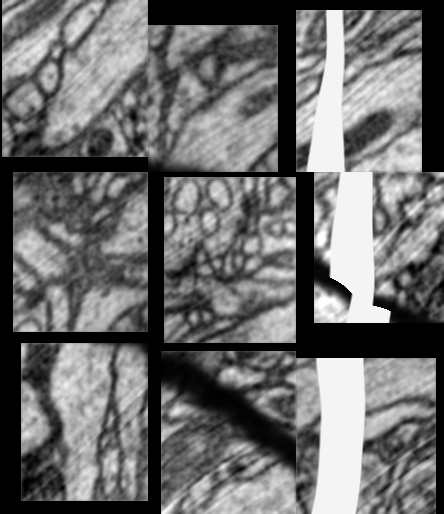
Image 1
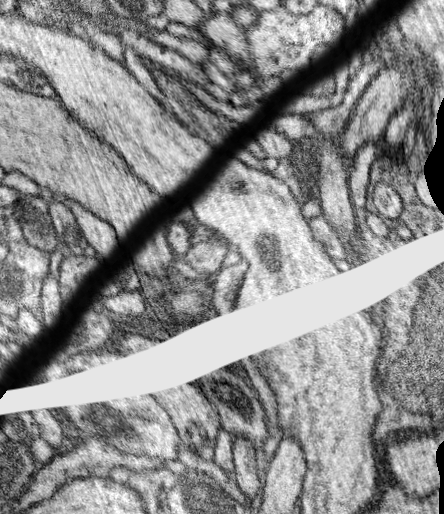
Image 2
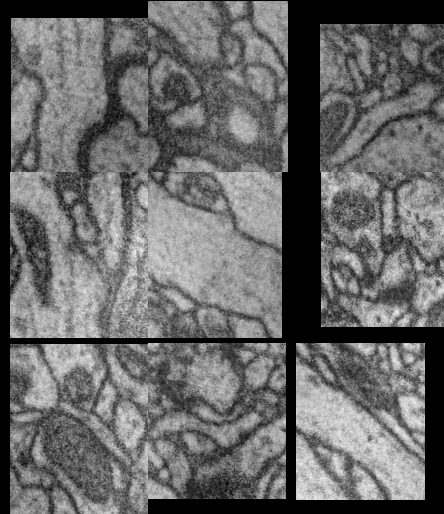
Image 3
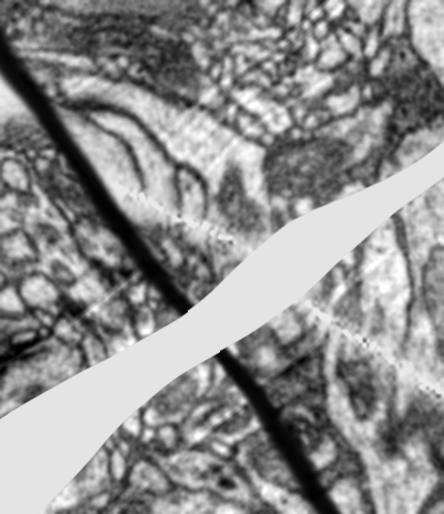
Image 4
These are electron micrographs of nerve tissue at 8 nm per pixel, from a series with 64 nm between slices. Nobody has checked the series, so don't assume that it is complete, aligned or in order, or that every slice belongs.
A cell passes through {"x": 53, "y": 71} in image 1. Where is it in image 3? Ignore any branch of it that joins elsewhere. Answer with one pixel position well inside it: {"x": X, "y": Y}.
{"x": 231, "y": 48}

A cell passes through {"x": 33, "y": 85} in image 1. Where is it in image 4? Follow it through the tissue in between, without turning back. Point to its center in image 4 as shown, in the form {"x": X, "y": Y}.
{"x": 287, "y": 331}

